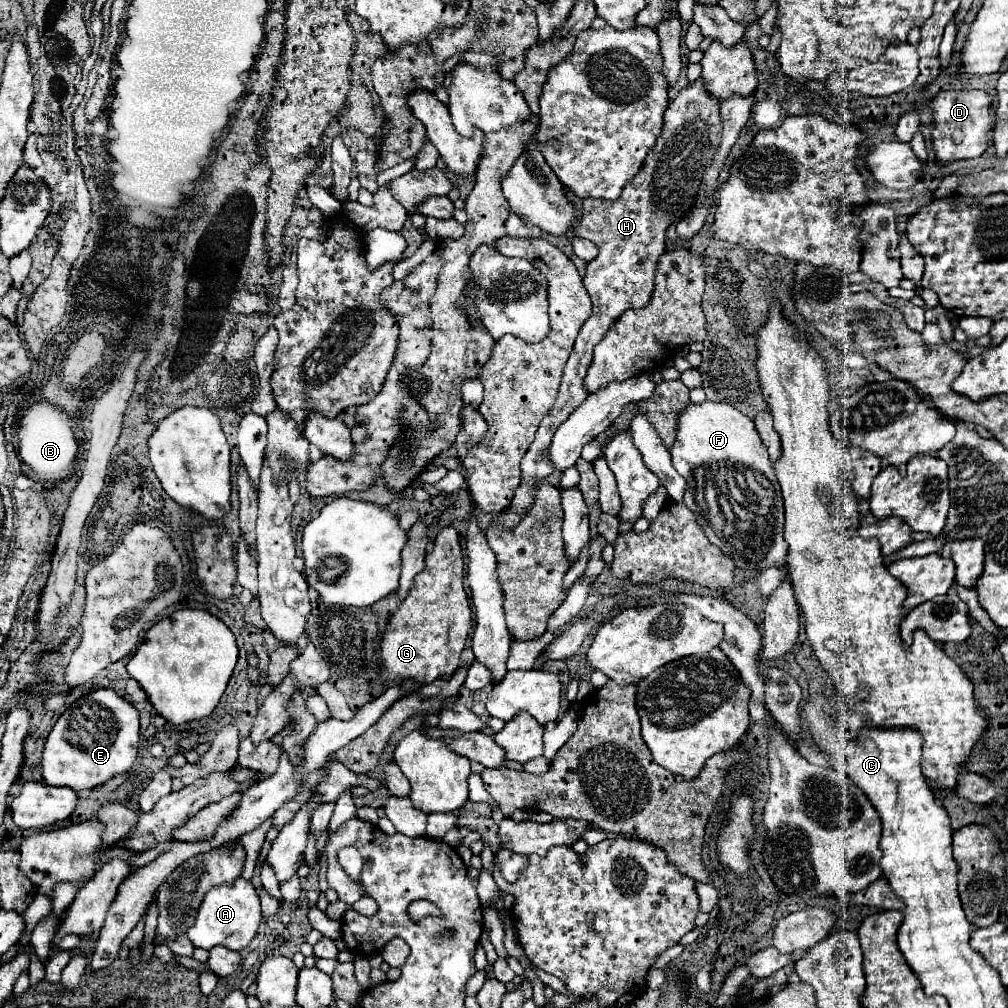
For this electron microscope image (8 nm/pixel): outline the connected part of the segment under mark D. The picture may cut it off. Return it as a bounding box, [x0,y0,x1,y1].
[931,91,995,163]

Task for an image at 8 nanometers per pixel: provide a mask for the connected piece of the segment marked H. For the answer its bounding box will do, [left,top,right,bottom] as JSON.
[491,77,723,529]

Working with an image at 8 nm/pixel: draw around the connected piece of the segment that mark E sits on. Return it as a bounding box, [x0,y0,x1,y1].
[43,689,139,791]

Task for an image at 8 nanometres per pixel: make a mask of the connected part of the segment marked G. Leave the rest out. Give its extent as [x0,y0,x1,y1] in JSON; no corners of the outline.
[381,525,473,683]

